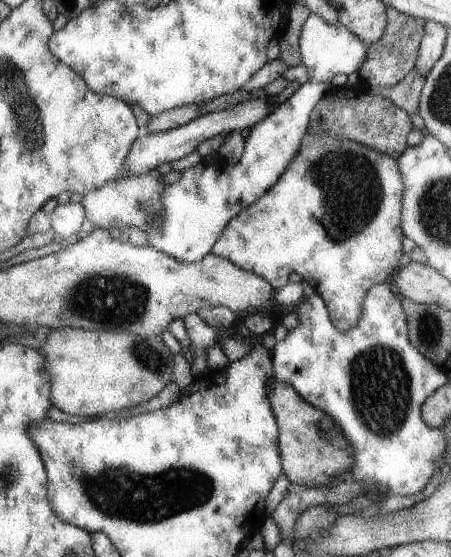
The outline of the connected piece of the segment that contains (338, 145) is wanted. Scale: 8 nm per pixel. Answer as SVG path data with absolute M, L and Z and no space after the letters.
M306 132L305 138L302 138L302 144L300 144L298 154L292 158L292 162L288 164L288 168L280 176L276 185L272 186L264 196L256 200L256 202L248 206L245 210L242 210L242 212L224 226L220 238L212 246L211 253L232 262L232 264L247 272L264 278L264 281L268 282L273 289L285 286L289 283L290 275L297 273L324 300L332 324L340 332L346 332L348 328L352 328L352 326L358 324L358 320L362 316L364 294L368 292L368 288L374 286L374 284L390 282L395 272L400 268L400 259L404 253L402 241L405 238L402 233L402 228L400 228L403 190L404 184L402 184L402 176L400 176L400 170L398 170L398 162L396 159L390 158L388 154L378 152L378 150L372 150L372 148L368 148L364 144L358 144L358 142L340 138L340 136L310 134L310 132Z

